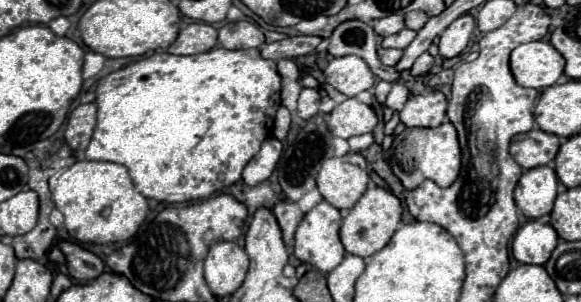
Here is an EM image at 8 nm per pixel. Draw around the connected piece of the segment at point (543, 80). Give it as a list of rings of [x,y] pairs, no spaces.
[[[548,42],[520,44],[510,56],[514,80],[524,88],[548,88],[564,74],[564,56]]]

